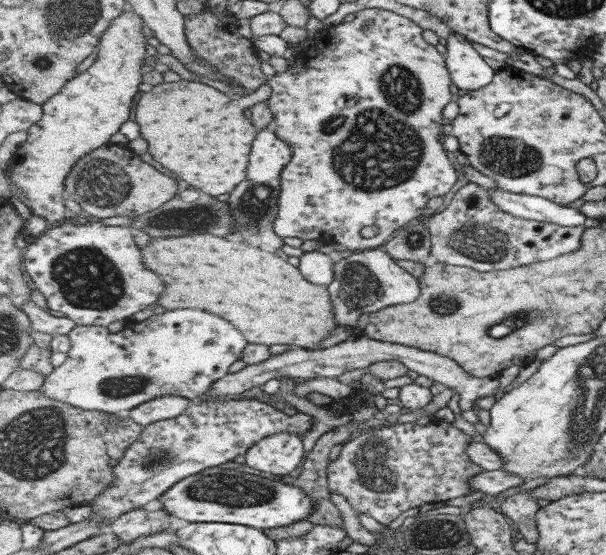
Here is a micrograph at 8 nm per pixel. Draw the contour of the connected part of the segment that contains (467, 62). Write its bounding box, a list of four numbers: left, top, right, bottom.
[445,33,496,93]

